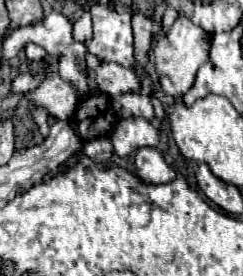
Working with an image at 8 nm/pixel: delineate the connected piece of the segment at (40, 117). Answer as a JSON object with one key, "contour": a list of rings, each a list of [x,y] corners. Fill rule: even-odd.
{"contour":[[[33,108],[31,110],[31,114],[33,114],[33,118],[35,118],[35,122],[37,122],[37,126],[39,126],[39,130],[41,130],[41,134],[43,136],[47,136],[49,134],[49,126],[47,126],[47,118],[49,118],[49,112],[45,110],[45,108]]]}

